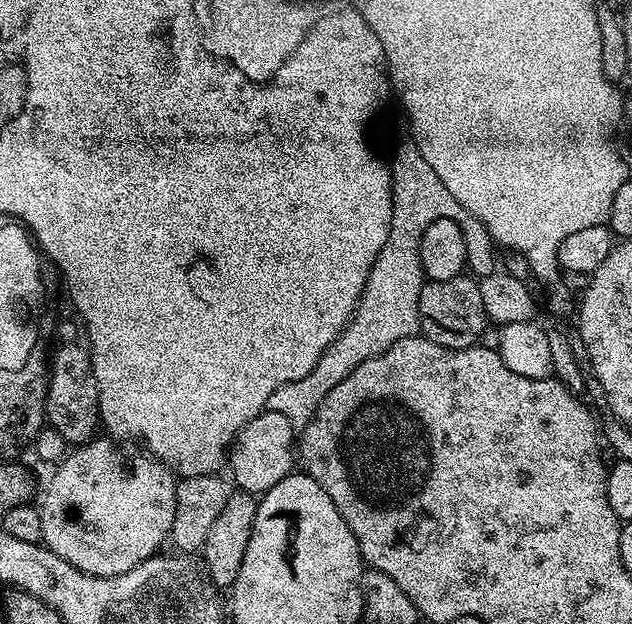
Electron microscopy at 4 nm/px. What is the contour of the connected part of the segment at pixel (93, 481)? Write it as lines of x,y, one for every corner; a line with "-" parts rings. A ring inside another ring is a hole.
95,438
77,445
53,469
55,472
46,484
46,493
38,508
40,522
44,526
42,544
64,558
64,562
76,566
76,570
93,576
124,574
124,570
132,570
132,566
155,555
161,549
158,547
167,543
176,518
178,480
175,473
153,458
146,458
143,464
126,464
118,449
121,447
113,439
105,439

